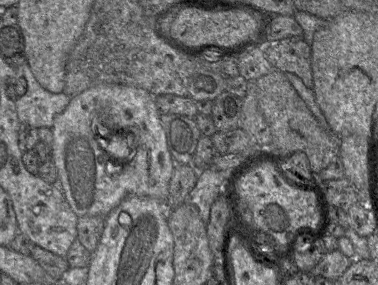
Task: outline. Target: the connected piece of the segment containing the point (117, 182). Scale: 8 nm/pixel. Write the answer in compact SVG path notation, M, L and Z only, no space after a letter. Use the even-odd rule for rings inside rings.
M98 84L72 97L66 109L54 117L51 128L51 160L58 172L59 187L77 217L105 217L126 196L165 201L175 168L167 147L155 97L147 90L120 84ZM133 133L137 153L130 161L116 160L105 152L96 135Z

